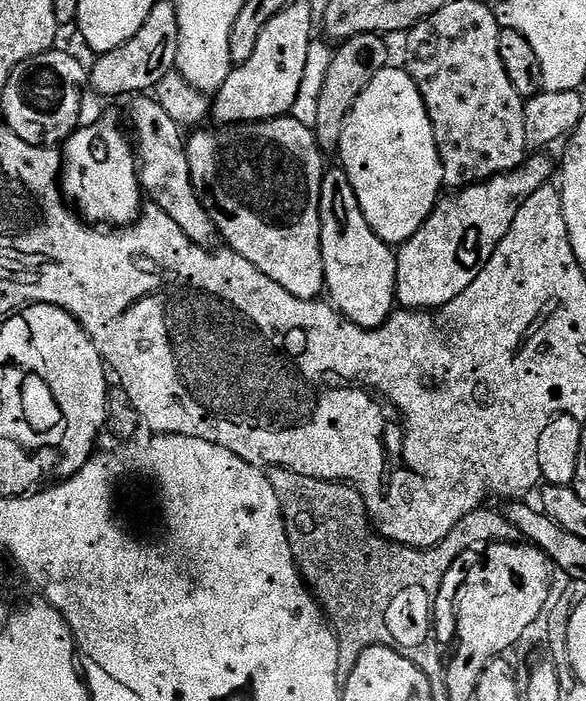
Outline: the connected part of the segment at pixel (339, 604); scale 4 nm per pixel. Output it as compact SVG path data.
M269 467L266 472L274 490L280 495L284 518L290 533L292 551L298 557L300 574L321 607L327 610L336 640L340 644L340 675L347 678L361 654L375 644L396 645L406 649L429 639L428 611L432 608L433 587L438 580L447 581L454 562L470 548L495 542L516 542L521 539L507 515L479 508L463 517L443 541L431 549L407 548L395 544L376 531L368 516L360 489L347 482L310 478L289 468Z

